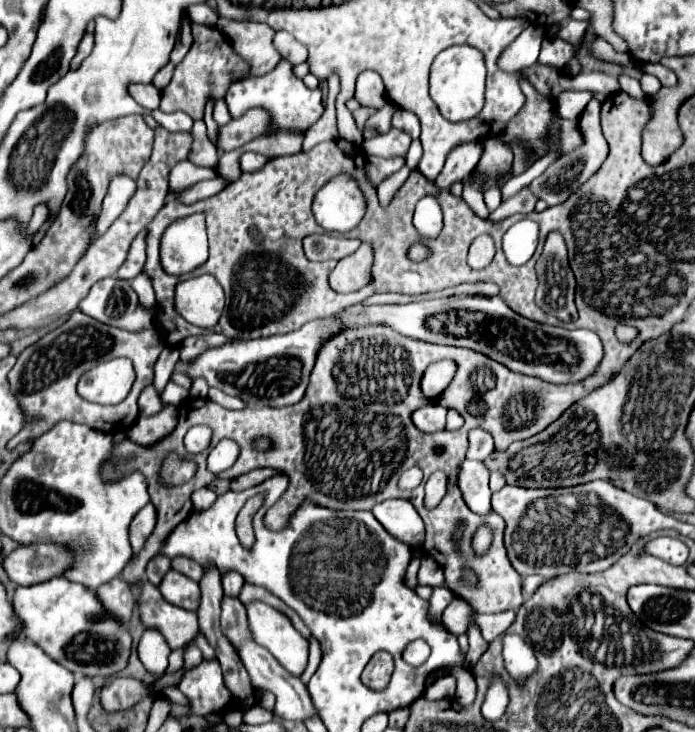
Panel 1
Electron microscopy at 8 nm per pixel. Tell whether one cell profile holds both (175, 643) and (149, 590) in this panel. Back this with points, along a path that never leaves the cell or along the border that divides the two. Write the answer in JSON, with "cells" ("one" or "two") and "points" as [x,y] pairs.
{"cells":"one","points":[[163,617]]}

